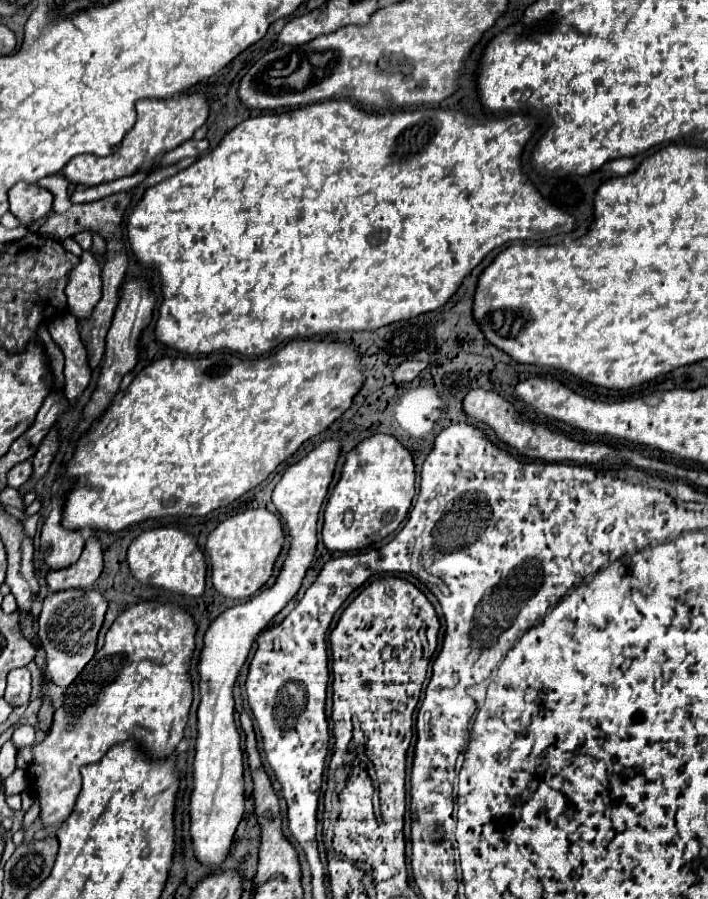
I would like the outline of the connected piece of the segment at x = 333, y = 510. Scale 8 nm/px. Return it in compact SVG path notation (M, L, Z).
M375 434L371 438L361 440L351 452L347 452L341 478L333 488L333 494L325 506L325 522L323 522L323 544L331 552L355 552L363 550L375 542L381 542L385 536L395 532L401 520L407 516L411 500L415 494L415 464L405 446L401 446L393 436Z

